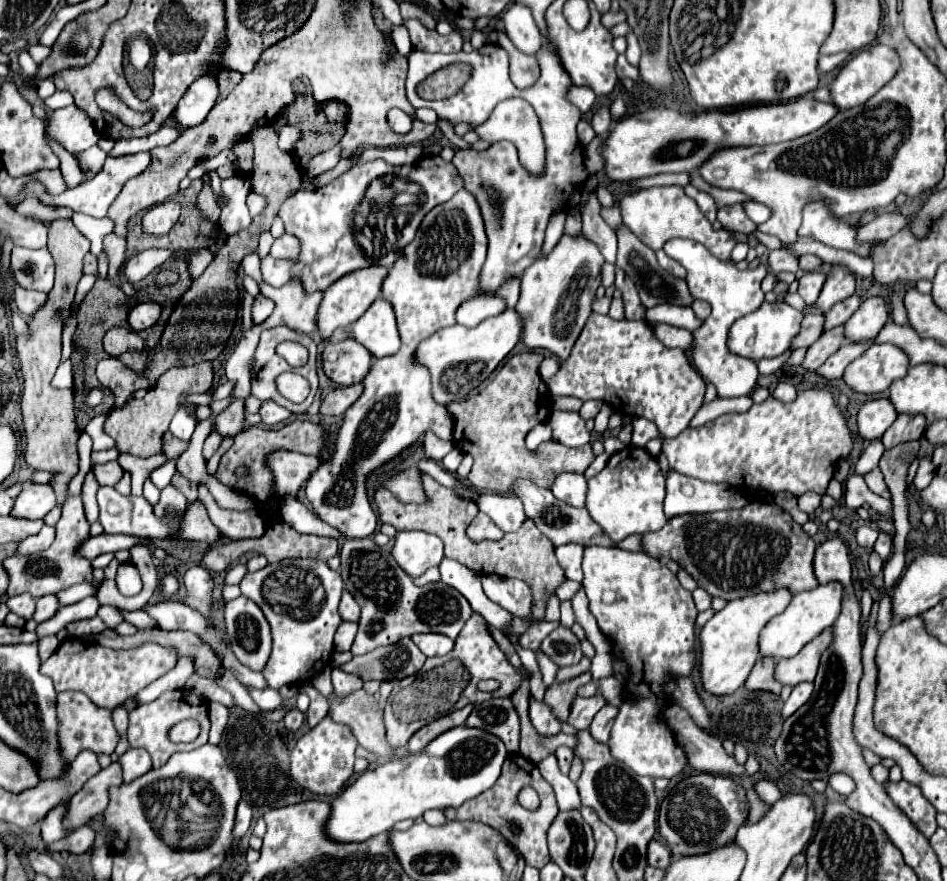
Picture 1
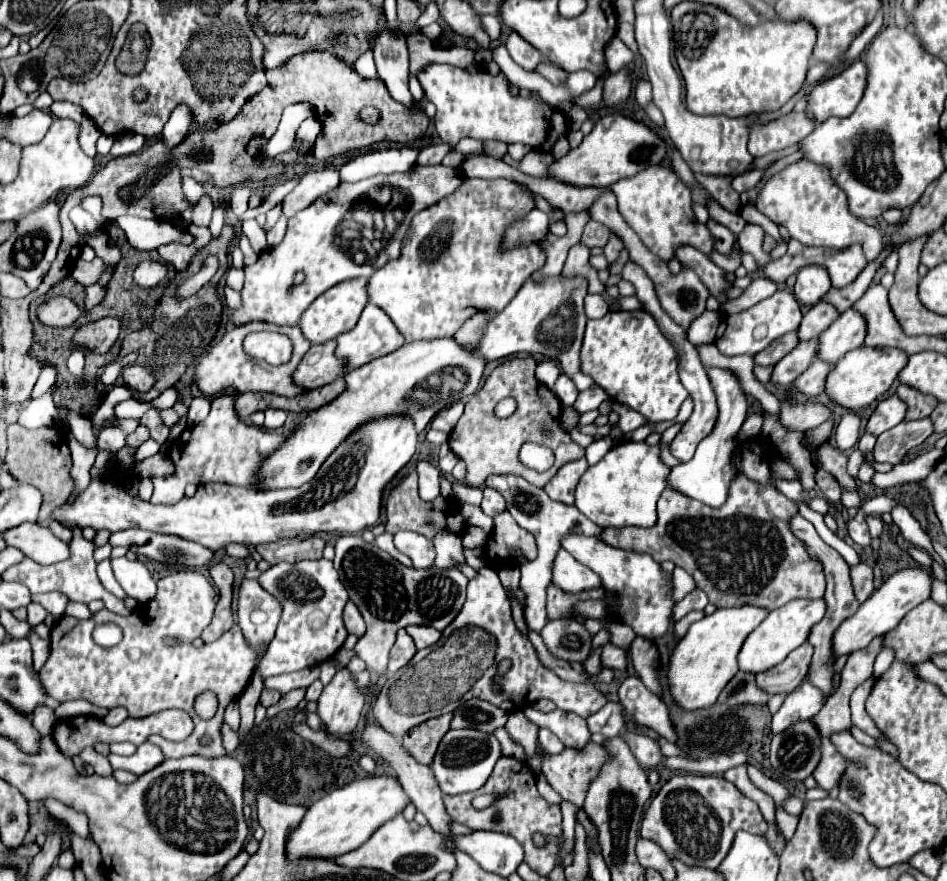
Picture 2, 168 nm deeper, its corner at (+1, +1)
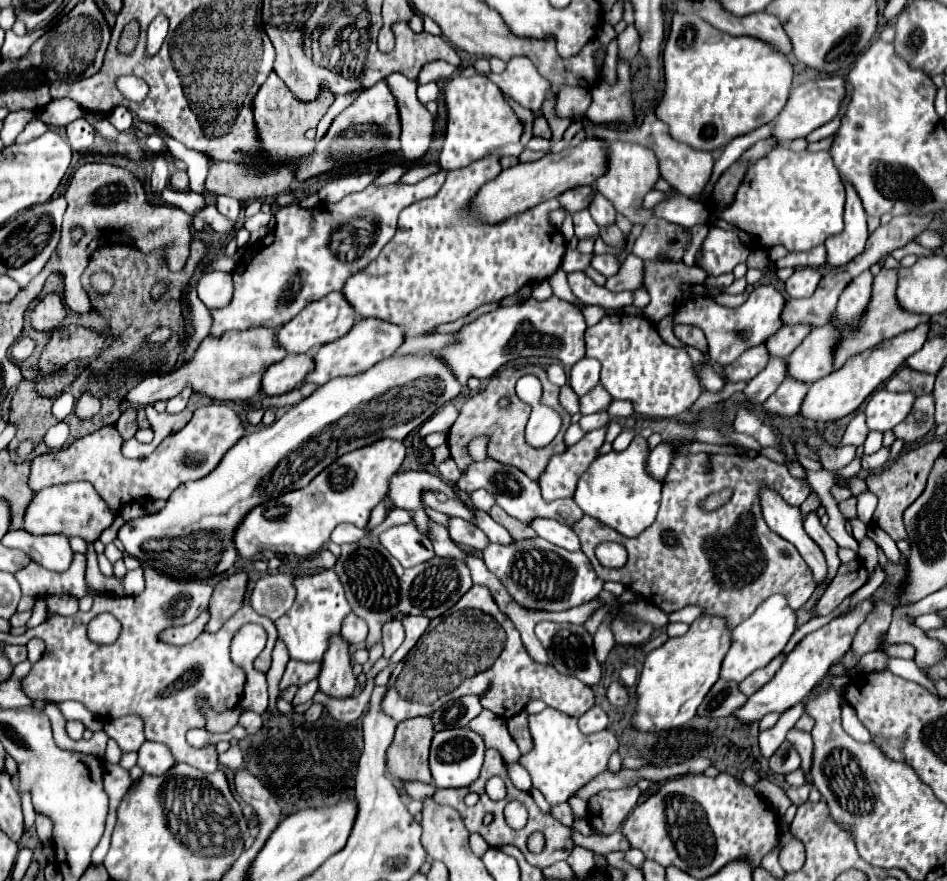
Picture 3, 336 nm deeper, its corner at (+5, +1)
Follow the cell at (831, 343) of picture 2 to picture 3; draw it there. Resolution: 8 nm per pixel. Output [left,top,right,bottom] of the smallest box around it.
[788,326,840,382]

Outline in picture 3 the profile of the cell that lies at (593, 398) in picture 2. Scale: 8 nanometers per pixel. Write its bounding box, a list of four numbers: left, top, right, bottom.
[570,358,600,398]

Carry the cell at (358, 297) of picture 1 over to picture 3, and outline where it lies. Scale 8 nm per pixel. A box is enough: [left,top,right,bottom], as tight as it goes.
[278,292,358,354]

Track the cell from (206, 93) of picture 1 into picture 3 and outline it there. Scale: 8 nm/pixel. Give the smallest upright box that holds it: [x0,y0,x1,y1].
[150,152,170,196]

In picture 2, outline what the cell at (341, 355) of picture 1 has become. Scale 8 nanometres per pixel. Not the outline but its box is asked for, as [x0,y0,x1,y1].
[292,340,346,390]

